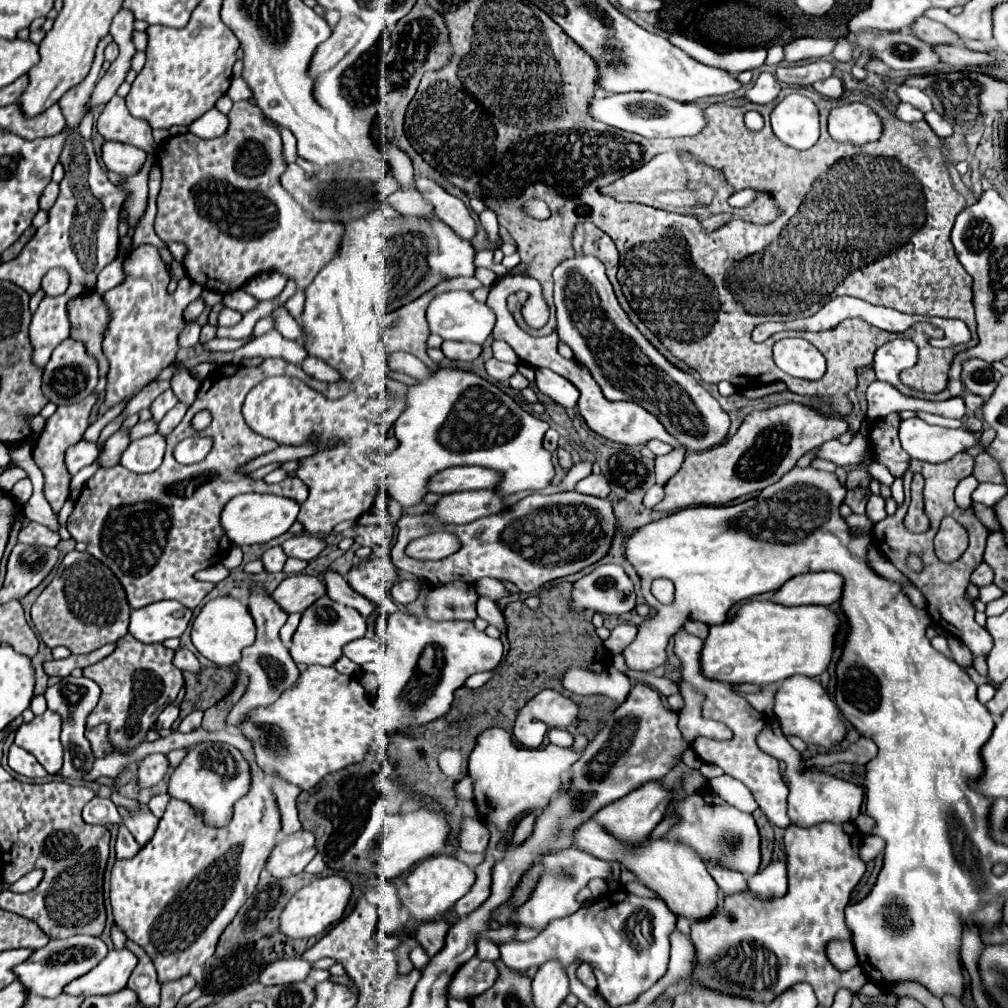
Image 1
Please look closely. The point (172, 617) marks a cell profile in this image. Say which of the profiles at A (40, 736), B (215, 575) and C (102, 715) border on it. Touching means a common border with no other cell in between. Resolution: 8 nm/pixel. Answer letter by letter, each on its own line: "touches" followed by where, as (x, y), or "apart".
A: apart
B: apart
C: touches (142, 640)

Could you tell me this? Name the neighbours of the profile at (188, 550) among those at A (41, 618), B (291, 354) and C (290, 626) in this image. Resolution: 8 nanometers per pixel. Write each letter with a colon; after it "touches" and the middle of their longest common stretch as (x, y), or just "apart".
A: touches (115, 576)
B: touches (283, 359)
C: apart

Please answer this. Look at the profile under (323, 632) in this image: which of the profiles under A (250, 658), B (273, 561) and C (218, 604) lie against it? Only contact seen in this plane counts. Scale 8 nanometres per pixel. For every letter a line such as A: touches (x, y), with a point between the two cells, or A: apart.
A: touches (291, 655)
B: apart
C: apart

